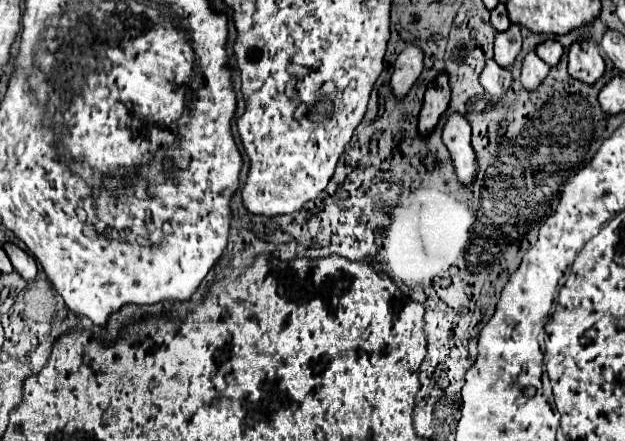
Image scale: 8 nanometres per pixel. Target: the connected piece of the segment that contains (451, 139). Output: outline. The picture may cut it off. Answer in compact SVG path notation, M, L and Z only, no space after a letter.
M458 112L450 114L444 124L442 140L452 154L456 176L460 178L460 182L470 184L476 178L478 166L476 166L476 152L470 146L470 124L466 116Z

